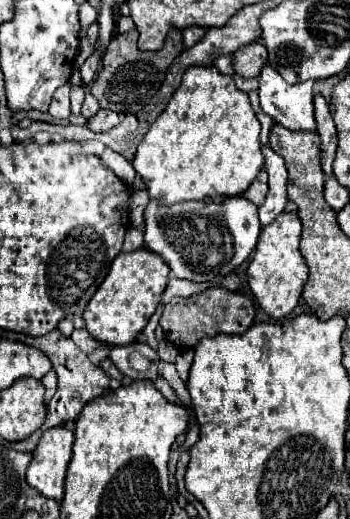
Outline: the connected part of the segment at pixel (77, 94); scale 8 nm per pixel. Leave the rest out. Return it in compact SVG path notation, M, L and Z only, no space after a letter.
M71 88L71 110L73 110L73 116L81 116L83 98L85 98L85 90L83 88Z

